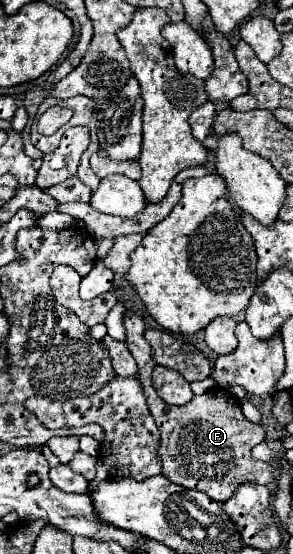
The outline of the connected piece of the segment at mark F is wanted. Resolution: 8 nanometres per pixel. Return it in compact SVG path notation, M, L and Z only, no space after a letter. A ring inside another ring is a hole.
M125 311L123 327L127 335L127 349L139 367L139 381L143 385L149 411L161 429L159 457L163 459L163 475L175 485L203 491L217 503L225 503L245 481L267 485L273 479L275 467L251 457L251 433L255 433L255 425L239 419L243 417L243 411L237 397L227 389L213 387L201 397L193 397L189 403L185 403L185 407L169 407L153 389L151 371L155 361L151 359L151 347L143 337L143 317L133 311Z

